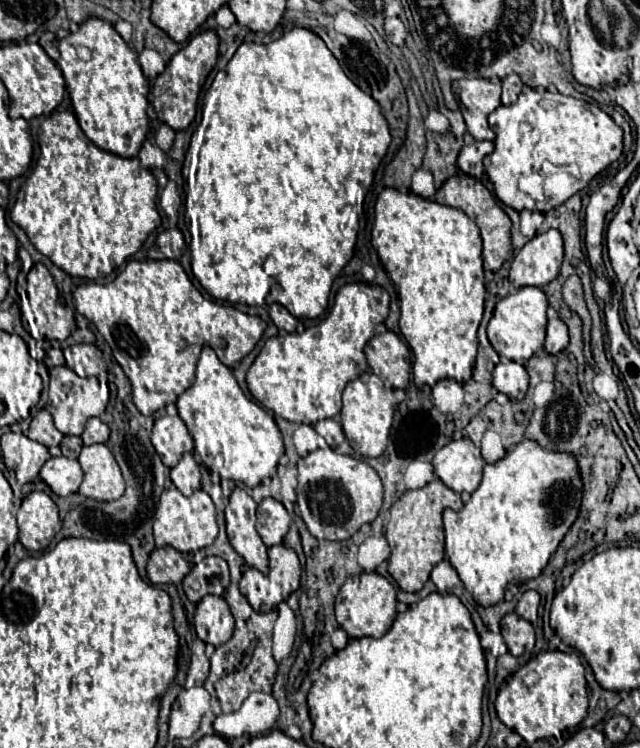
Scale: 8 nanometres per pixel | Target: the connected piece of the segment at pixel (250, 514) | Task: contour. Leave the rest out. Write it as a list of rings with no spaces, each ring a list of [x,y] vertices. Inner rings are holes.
[[[235,488],[225,508],[227,536],[231,546],[245,558],[249,566],[265,572],[267,546],[263,544],[255,530],[255,510],[257,510],[255,500],[243,488]]]

